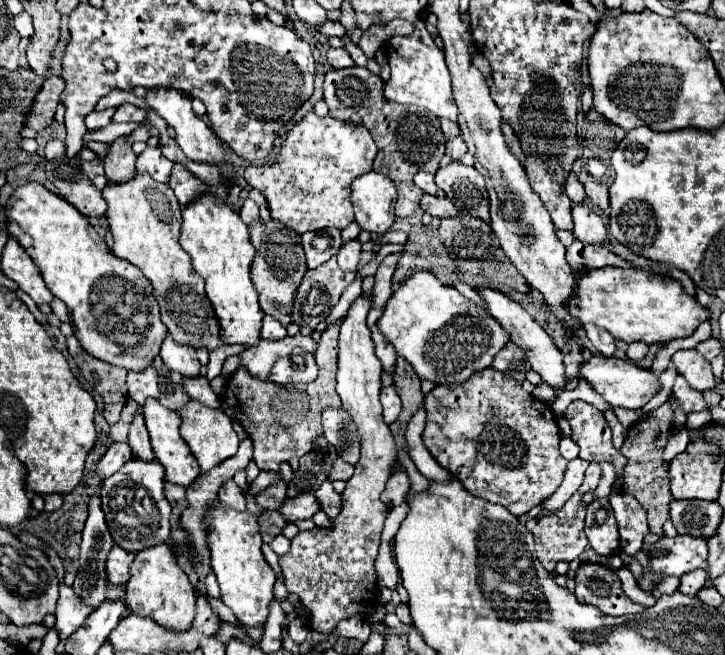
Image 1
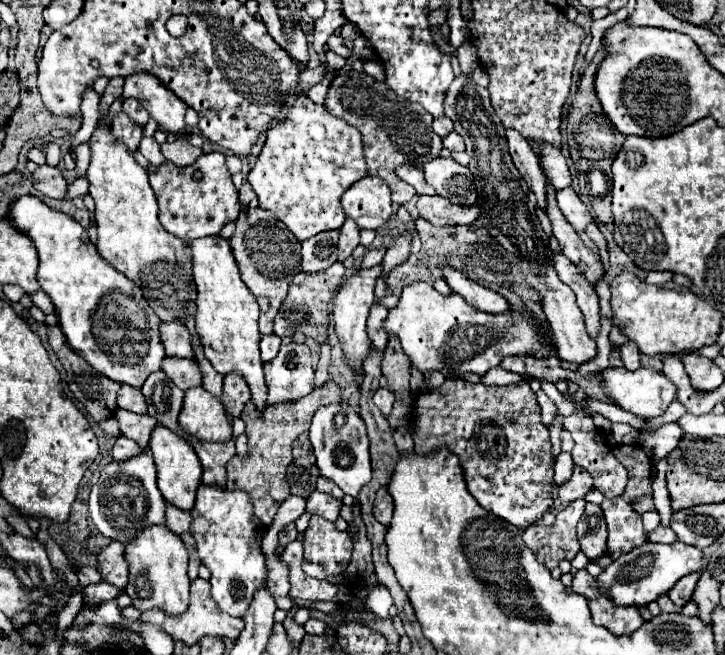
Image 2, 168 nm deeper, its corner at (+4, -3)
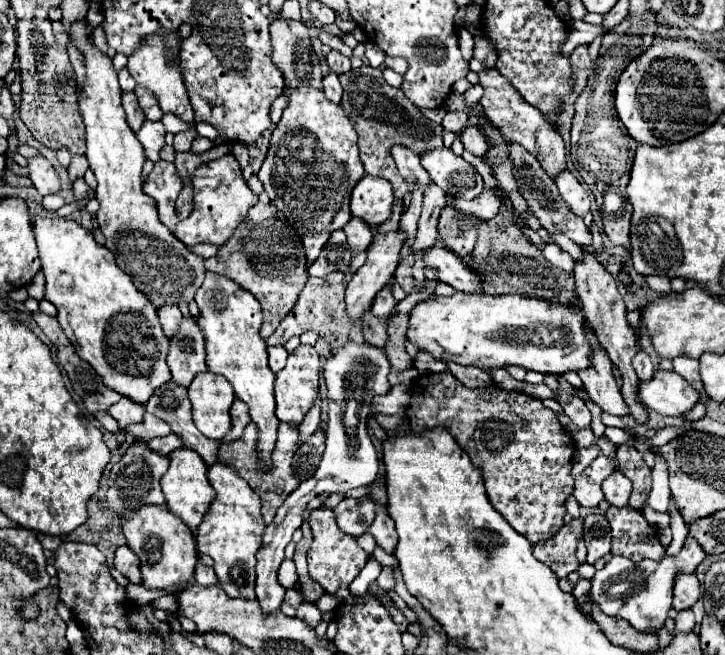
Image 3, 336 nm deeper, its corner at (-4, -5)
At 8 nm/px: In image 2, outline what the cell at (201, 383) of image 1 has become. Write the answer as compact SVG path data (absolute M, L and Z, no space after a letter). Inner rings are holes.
M166 356L162 360L162 372L180 388L190 390L194 386L202 384L202 372L194 358L178 358L178 356Z

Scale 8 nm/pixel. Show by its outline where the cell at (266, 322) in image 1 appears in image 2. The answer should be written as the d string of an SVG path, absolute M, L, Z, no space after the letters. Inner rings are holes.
M276 334L270 336L262 336L260 342L260 352L262 352L262 362L270 362L280 350L280 338Z

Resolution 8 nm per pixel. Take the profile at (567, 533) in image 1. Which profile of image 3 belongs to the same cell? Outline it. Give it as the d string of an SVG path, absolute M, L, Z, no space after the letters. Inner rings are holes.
M574 518L570 524L564 524L558 534L552 538L538 542L534 546L534 556L548 564L558 578L566 578L570 572L578 570L580 562L576 560L576 546L582 540L584 522L582 518Z

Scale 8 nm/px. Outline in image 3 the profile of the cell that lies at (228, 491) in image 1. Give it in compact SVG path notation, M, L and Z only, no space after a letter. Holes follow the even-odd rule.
M166 382L152 394L152 398L146 402L146 412L158 416L164 420L174 434L184 438L184 444L192 450L196 450L208 466L218 462L218 450L220 444L218 440L210 440L200 434L200 430L194 426L192 414L190 414L190 400L188 400L188 390L176 382Z

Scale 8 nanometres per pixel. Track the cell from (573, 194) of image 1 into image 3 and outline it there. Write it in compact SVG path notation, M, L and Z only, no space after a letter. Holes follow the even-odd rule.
M494 68L480 72L480 86L484 88L484 96L480 100L484 108L484 116L502 130L504 138L516 144L522 144L546 170L550 178L556 178L562 170L566 170L566 150L562 136L546 122L546 118L540 114L538 108L530 106L520 98L520 94L508 84L508 80Z

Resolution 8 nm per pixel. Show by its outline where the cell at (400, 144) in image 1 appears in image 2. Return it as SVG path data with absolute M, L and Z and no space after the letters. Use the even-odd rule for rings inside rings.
M350 72L344 84L342 76L336 76L330 84L324 106L336 118L342 118L344 122L360 130L368 174L382 178L390 186L392 200L396 204L410 202L416 196L416 190L410 184L402 182L394 170L400 164L420 168L428 160L440 156L442 138L432 132L432 116L424 110L418 110L418 106L414 106L408 100L398 100L394 92L386 90L384 82L378 82L364 72Z

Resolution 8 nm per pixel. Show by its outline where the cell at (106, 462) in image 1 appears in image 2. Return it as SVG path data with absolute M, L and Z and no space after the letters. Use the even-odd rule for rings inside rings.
M120 436L120 438L116 440L116 444L114 444L112 458L114 458L114 460L128 460L128 458L132 458L132 456L138 456L138 454L146 452L146 450L148 450L148 446L142 448L142 446L138 446L134 440L130 440L130 438L126 438L126 436Z

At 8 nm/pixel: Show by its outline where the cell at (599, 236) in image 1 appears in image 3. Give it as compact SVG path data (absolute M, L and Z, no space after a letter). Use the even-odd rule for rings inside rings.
M564 170L556 178L556 184L564 202L568 202L568 206L574 210L576 216L586 216L590 212L590 196L586 186L580 180L576 180L568 170Z

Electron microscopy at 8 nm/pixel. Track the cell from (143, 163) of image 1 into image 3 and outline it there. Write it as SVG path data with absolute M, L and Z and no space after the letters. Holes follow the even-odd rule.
M146 120L144 126L140 128L140 132L136 134L136 138L142 142L144 150L146 150L146 158L156 162L160 158L160 150L164 148L164 126L162 122L150 122Z

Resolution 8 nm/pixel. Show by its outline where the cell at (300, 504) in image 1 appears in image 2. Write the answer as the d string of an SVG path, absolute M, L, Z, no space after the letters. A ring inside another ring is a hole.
M322 492L310 494L308 506L306 506L310 514L324 516L330 522L336 522L336 518L340 516L340 508L342 508L342 502L338 498L334 498L332 494L322 494Z

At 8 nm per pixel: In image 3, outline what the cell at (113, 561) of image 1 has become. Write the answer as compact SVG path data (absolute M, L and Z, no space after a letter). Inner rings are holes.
M120 546L116 550L114 568L118 572L122 572L132 584L140 584L142 582L142 578L140 578L140 560L128 546Z

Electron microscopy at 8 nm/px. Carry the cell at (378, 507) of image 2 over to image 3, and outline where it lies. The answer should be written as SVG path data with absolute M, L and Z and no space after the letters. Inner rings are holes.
M374 502L376 506L376 518L372 522L372 526L368 528L368 532L374 536L374 540L388 552L392 554L394 548L396 548L396 542L398 542L398 536L396 536L396 530L394 530L394 522L388 514L388 506L386 504L380 504L380 502Z

